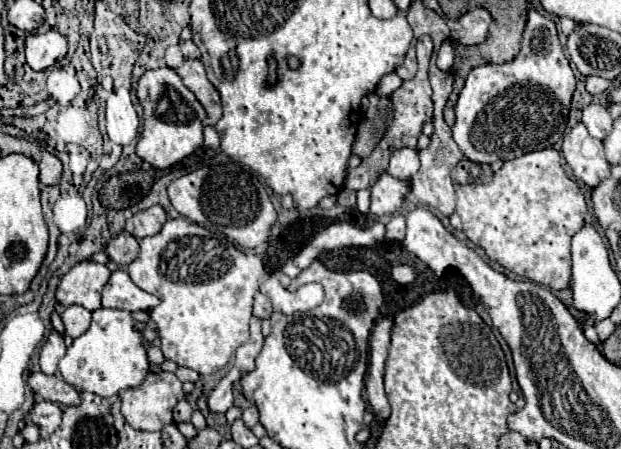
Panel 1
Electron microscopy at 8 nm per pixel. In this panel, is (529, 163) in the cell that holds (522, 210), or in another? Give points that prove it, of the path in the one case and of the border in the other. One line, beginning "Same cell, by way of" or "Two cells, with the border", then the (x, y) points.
Same cell, by way of (522, 187)

